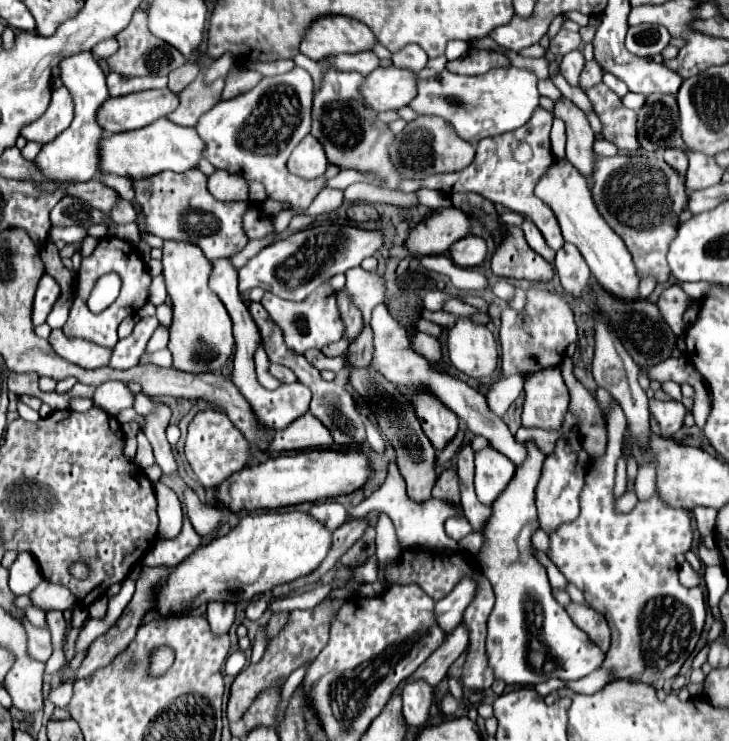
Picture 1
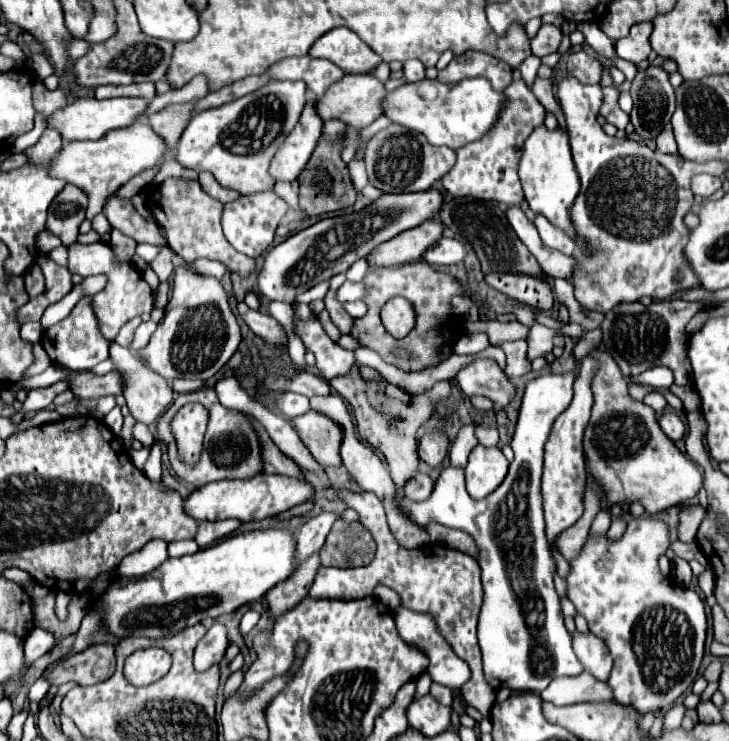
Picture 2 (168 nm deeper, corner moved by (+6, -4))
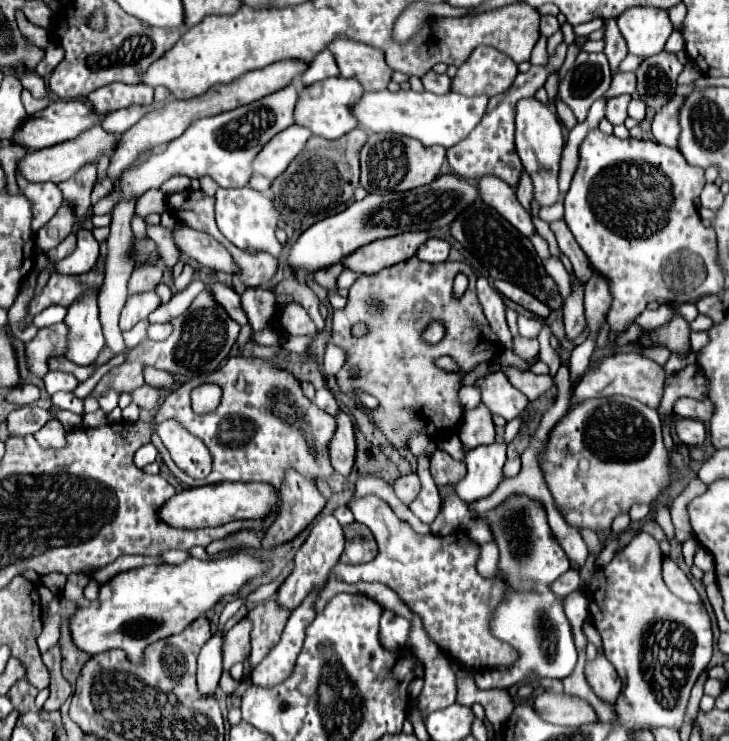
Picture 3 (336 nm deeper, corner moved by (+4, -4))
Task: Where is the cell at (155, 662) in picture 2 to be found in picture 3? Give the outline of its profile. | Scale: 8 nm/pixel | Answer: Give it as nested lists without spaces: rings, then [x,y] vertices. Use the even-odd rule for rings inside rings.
[[[248,553],[210,561],[188,559],[182,565],[148,565],[112,577],[100,587],[98,601],[88,601],[84,597],[89,575],[72,573],[60,597],[76,603],[76,611],[70,617],[70,635],[80,651],[96,655],[108,649],[122,649],[132,661],[138,661],[146,645],[180,633],[194,619],[206,615],[220,597],[236,595],[244,583],[256,575],[264,575],[264,569],[266,563]]]

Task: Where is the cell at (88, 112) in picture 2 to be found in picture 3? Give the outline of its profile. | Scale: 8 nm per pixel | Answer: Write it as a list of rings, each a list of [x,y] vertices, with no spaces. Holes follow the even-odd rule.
[[[58,99],[58,101],[52,101],[46,109],[38,111],[36,115],[24,119],[24,123],[22,123],[24,129],[18,127],[18,131],[12,137],[12,143],[20,145],[24,149],[30,149],[30,151],[44,149],[44,147],[50,147],[50,145],[78,137],[78,133],[84,133],[92,125],[98,125],[102,119],[104,119],[104,115],[94,113],[94,109],[90,109],[90,105],[82,99],[68,99],[68,101]]]

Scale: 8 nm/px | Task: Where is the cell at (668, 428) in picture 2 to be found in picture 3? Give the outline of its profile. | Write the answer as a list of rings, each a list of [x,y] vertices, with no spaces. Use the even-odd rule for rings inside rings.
[[[680,419],[676,425],[676,433],[686,445],[702,445],[706,441],[706,425],[696,419]]]

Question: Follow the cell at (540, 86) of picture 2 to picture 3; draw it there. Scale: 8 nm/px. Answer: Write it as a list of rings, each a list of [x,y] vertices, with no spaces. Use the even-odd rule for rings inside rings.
[[[540,37],[538,43],[534,45],[534,51],[532,51],[532,57],[530,57],[530,63],[532,65],[546,65],[548,61],[548,51],[546,51],[546,37]]]

